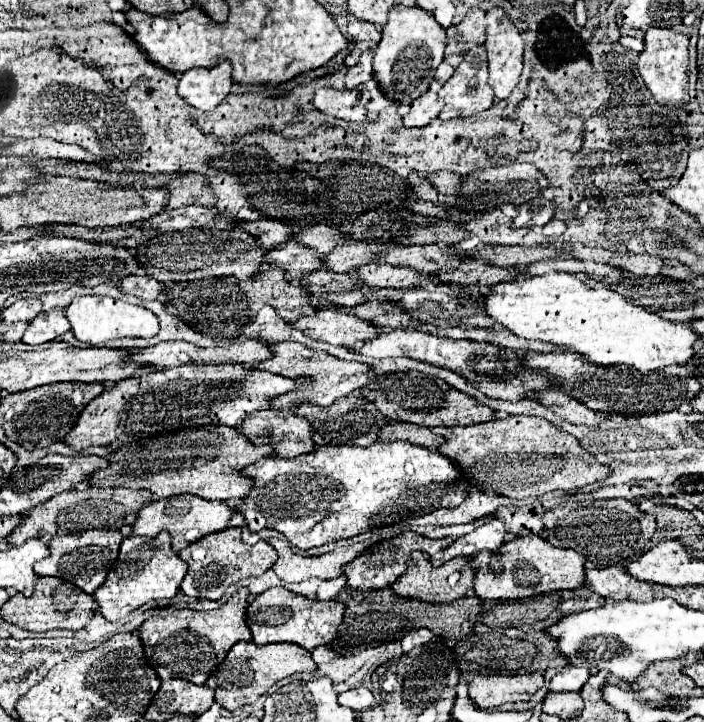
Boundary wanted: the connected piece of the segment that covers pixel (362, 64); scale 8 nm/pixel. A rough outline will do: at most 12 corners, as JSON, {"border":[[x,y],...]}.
{"border":[[372,51],[346,73],[346,87],[364,83],[372,73]]}

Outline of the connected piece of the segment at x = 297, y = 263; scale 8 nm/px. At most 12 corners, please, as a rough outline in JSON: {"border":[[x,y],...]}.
{"border":[[288,241],[266,255],[266,263],[304,279],[324,269],[316,249]]}

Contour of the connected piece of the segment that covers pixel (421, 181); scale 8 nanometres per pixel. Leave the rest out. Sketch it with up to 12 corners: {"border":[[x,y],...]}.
{"border":[[410,173],[410,185],[420,199],[438,201],[436,187],[418,173]]}

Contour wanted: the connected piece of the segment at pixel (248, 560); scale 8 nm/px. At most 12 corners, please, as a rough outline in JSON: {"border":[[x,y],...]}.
{"border":[[240,527],[206,535],[178,555],[188,597],[218,601],[232,583],[278,559]]}

